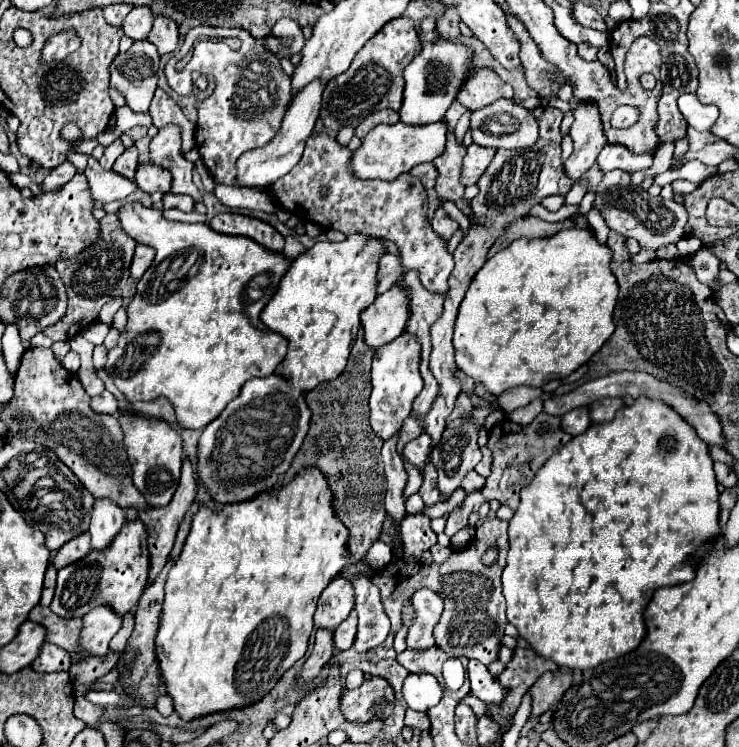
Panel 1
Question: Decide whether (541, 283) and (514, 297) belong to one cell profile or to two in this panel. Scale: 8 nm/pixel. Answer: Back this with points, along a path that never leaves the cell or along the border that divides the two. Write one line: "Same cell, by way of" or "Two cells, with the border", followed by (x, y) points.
Same cell, by way of (527, 290), (519, 299)

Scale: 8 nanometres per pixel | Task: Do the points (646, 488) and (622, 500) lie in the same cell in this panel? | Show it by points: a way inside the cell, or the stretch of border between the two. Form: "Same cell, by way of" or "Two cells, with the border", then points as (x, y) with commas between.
Same cell, by way of (645, 494), (633, 492)

